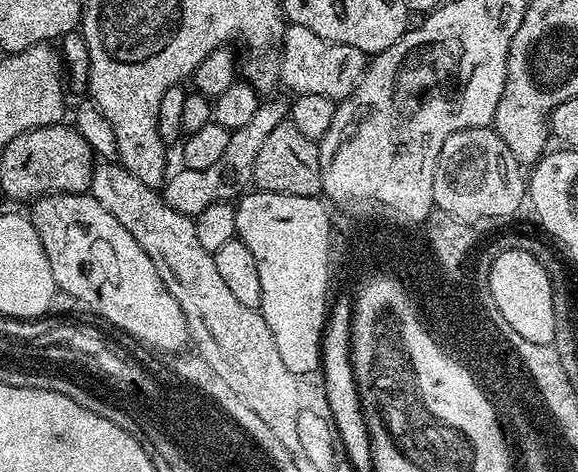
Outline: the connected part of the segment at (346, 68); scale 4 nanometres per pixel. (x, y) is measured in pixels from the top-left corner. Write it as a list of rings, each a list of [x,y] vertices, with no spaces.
[[[288,23],[283,30],[283,47],[279,54],[279,78],[282,87],[292,88],[295,94],[321,94],[324,98],[333,101],[343,100],[354,88],[359,85],[369,60],[361,50],[344,44],[334,44],[325,38],[317,38],[313,30],[305,30],[305,26]]]

